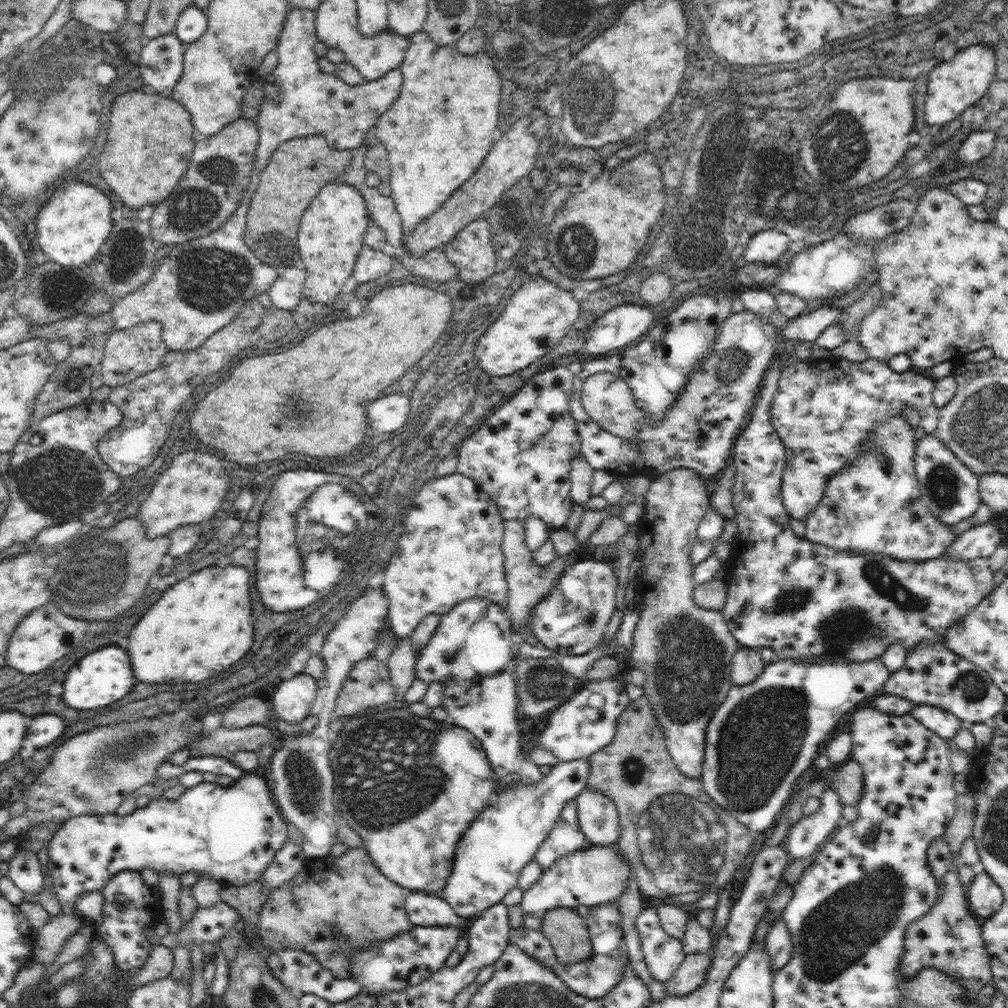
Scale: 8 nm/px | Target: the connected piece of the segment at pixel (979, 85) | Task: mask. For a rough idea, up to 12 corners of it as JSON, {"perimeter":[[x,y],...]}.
{"perimeter":[[967,46],[930,72],[926,122],[963,114],[995,81],[991,46]]}

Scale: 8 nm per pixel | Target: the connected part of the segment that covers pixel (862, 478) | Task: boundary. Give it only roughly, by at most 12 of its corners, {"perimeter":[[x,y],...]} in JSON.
{"perimeter":[[879,422],[804,539],[896,560],[957,536],[922,504],[914,433]]}

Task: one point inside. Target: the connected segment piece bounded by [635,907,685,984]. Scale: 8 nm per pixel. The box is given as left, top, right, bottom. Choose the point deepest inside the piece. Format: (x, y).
(663, 954)

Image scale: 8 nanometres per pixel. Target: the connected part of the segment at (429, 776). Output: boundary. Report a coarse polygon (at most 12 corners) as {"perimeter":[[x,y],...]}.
{"perimeter":[[386,704],[333,736],[333,801],[441,896],[495,796],[469,730]]}

